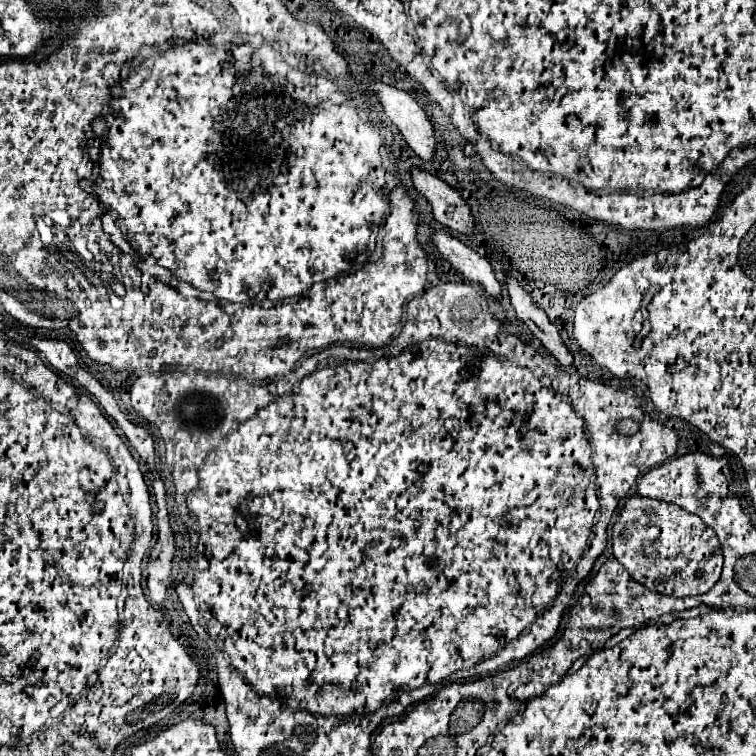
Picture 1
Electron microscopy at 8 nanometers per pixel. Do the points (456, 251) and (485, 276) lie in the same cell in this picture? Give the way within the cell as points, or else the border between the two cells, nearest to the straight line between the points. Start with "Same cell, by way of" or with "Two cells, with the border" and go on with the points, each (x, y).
Same cell, by way of (468, 264)

